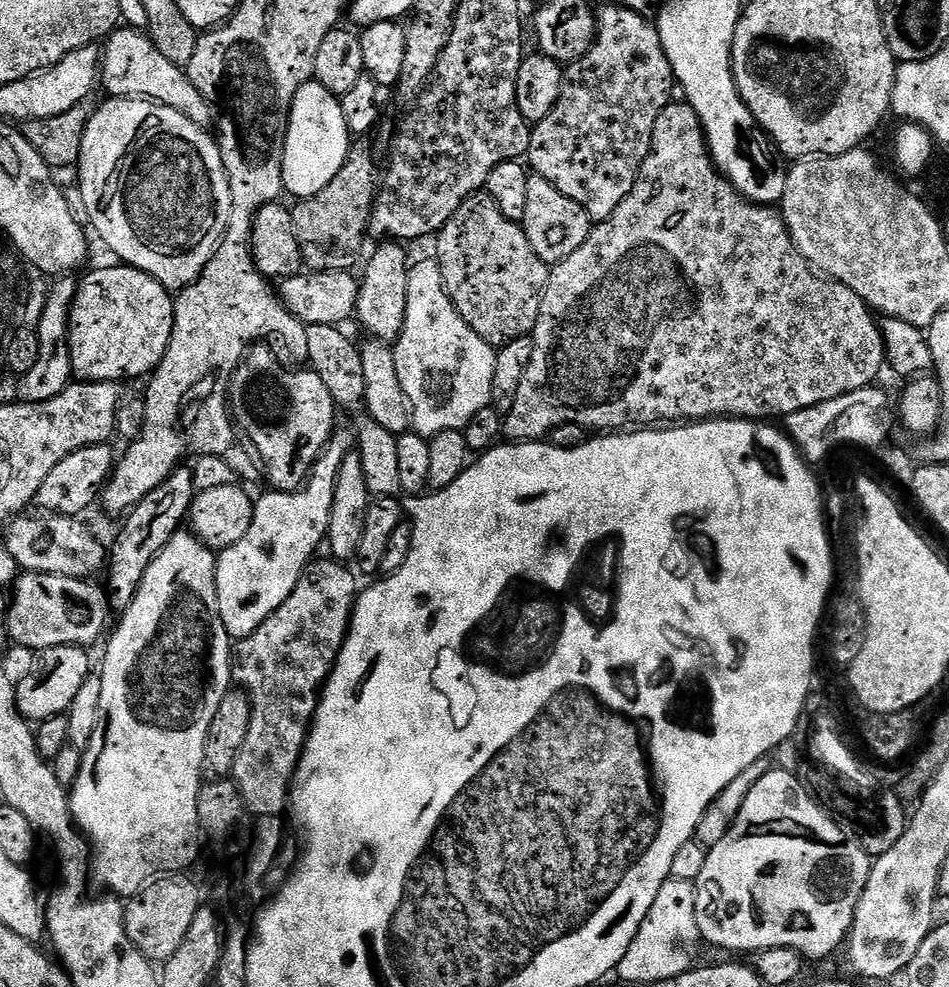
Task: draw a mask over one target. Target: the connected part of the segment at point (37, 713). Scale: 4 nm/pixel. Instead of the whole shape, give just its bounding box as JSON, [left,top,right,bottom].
[16,644,91,724]

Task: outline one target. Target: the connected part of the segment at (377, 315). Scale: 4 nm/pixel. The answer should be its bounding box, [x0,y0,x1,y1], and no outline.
[355,242,410,342]

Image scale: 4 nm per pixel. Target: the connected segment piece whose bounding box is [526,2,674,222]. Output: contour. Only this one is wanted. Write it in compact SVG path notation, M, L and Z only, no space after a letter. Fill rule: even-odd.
M614 2L596 13L596 40L581 60L567 65L564 73L564 89L550 114L532 128L532 137L526 157L531 171L546 178L566 198L574 198L578 206L588 211L593 222L608 220L626 202L630 190L634 190L642 162L652 149L654 122L658 114L673 99L674 77L666 58L660 32L647 15L629 8L620 8Z

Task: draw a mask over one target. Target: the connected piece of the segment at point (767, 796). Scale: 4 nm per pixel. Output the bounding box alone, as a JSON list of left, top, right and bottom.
[694,770,872,960]

